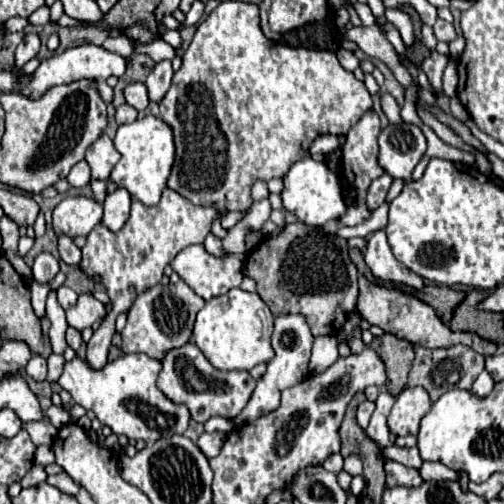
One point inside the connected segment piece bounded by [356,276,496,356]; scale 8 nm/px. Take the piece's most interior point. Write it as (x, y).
(403, 315)

